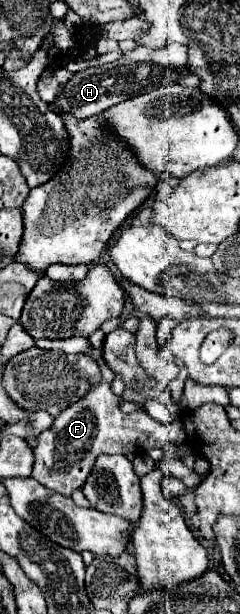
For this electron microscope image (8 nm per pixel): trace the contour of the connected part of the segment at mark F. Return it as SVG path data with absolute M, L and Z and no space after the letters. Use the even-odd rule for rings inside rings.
M99 383L91 387L91 391L65 411L57 415L51 429L39 435L39 445L35 447L35 467L31 477L53 489L53 493L61 493L63 497L71 497L73 491L83 489L95 459L101 453L107 455L127 455L127 453L147 453L153 447L165 447L167 429L159 421L147 415L147 411L123 413L119 409L121 397L111 393L107 383Z

